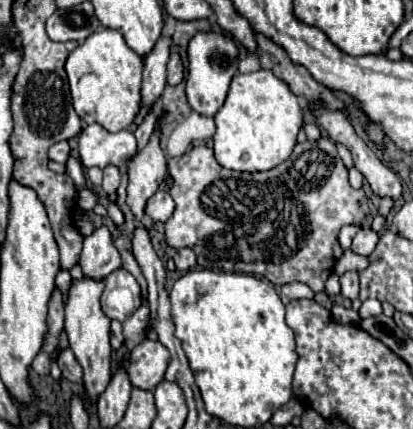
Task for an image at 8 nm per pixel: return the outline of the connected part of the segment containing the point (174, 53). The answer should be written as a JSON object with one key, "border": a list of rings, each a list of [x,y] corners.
{"border":[[[173,44],[171,46],[171,58],[167,64],[167,84],[177,86],[183,80],[183,76],[185,76],[185,70],[183,70],[183,62],[179,56],[179,48]]]}

